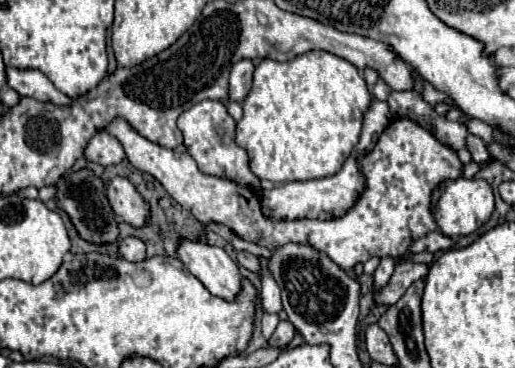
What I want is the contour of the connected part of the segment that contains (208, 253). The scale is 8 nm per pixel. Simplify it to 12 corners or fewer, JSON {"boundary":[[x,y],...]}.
{"boundary":[[179,238],[179,260],[215,296],[241,290],[239,266],[219,246]]}

